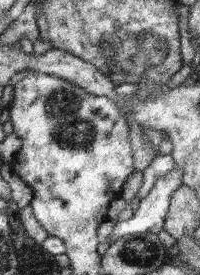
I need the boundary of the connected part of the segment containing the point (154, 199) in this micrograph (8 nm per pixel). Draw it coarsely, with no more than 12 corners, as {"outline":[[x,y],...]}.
{"outline":[[176,166],[159,178],[130,219],[110,225],[110,244],[164,229],[172,194],[184,184]]}

